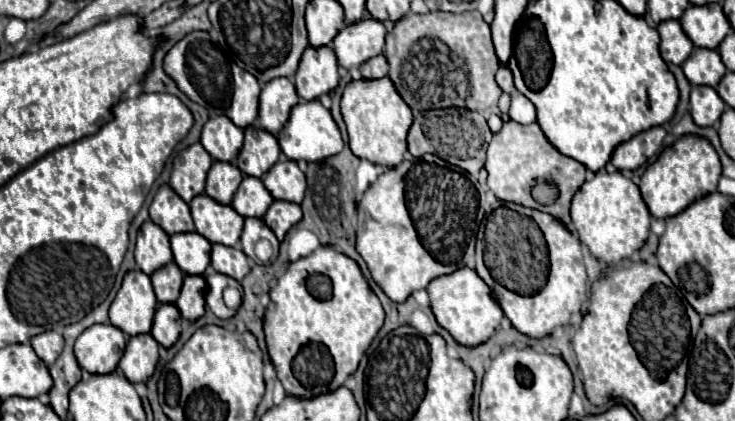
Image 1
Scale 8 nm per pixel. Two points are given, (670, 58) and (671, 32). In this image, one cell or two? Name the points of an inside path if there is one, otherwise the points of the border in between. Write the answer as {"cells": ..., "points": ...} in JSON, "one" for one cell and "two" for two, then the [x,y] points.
{"cells":"one","points":[[680,56],[679,39]]}

